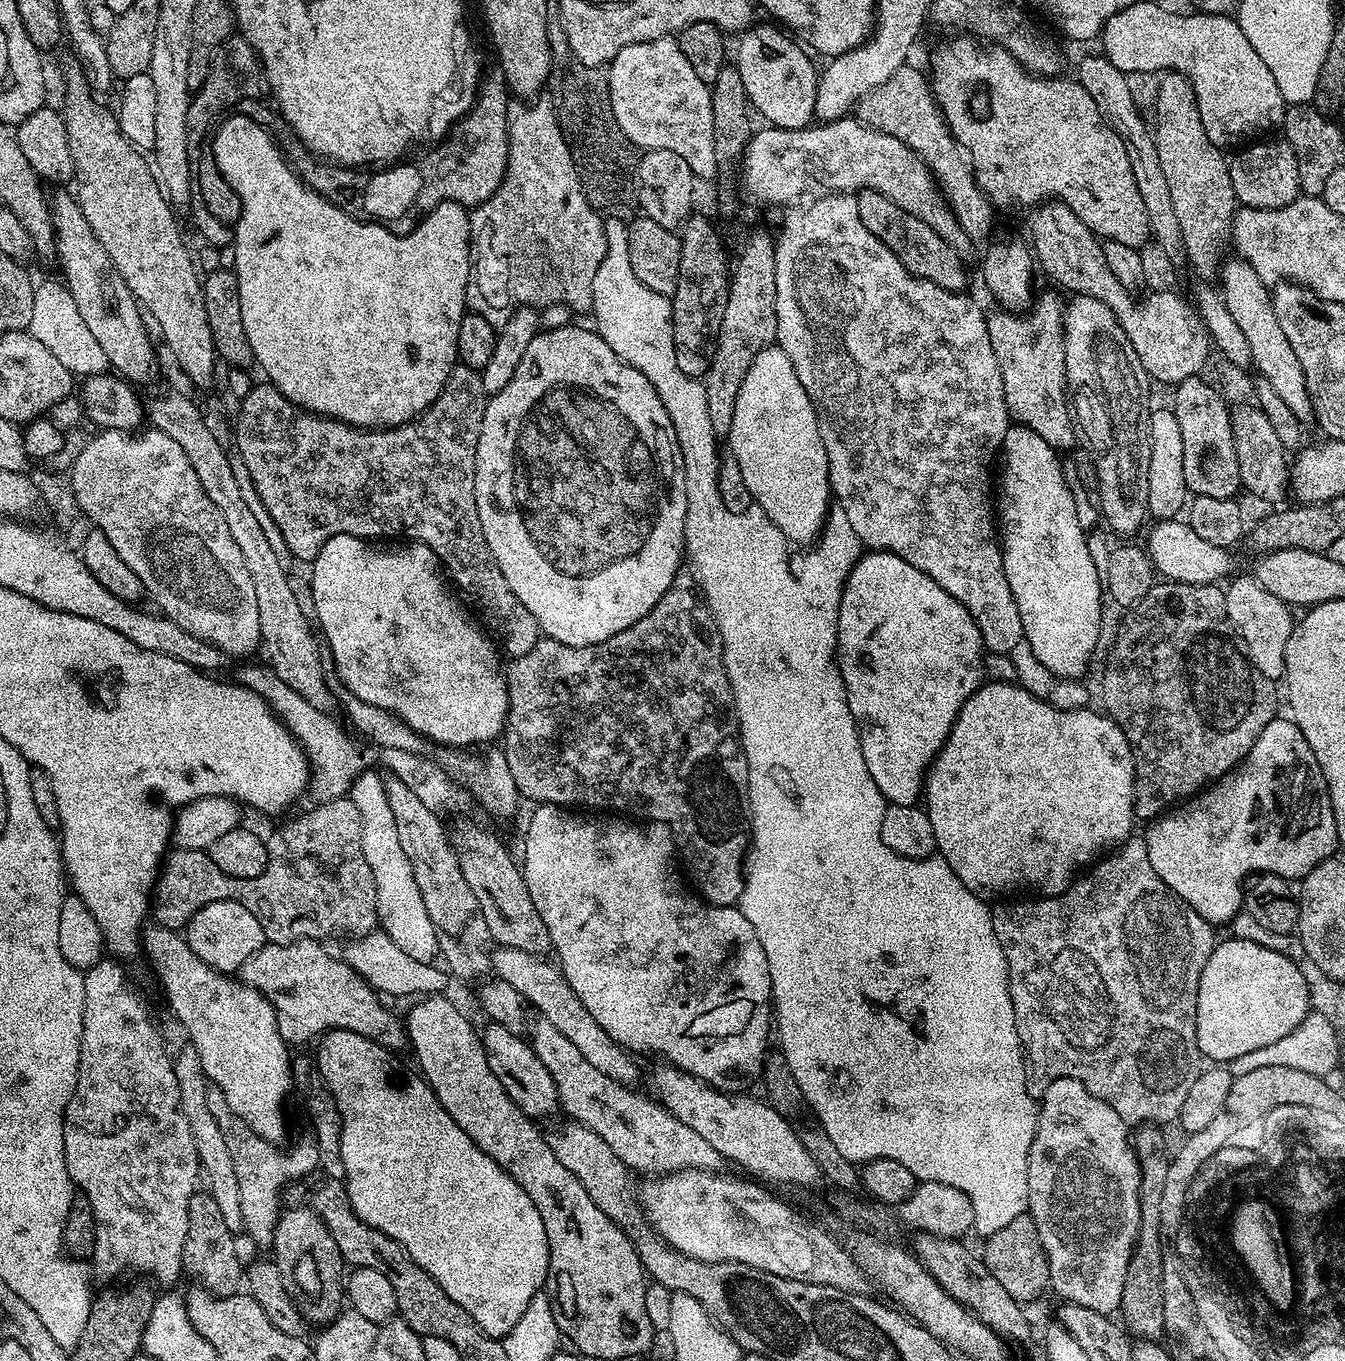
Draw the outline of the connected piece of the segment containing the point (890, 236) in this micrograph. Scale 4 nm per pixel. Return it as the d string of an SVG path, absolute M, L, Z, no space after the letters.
M873 188L860 189L856 200L863 226L894 252L910 274L920 279L928 279L948 291L960 292L964 288L964 268L960 265L956 250L949 248L944 239L934 230L930 230L930 226L926 226L926 222L902 210L890 198L875 192Z

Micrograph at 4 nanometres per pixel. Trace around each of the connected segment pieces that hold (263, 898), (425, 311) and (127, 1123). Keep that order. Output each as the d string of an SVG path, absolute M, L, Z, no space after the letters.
M347 795L336 800L325 800L315 806L317 808L286 821L272 837L267 837L268 865L262 874L258 874L258 878L234 878L230 874L222 874L203 848L169 851L162 871L156 877L154 899L150 904L155 923L163 928L184 930L202 906L233 900L246 906L246 910L258 918L265 941L269 944L292 944L296 940L324 942L331 932L356 932L355 935L361 937L373 931L378 924L374 874L370 874L366 854L362 854L362 817L358 815L358 806L354 806Z
M231 116L219 121L211 137L212 144L210 140L210 151L214 154L214 162L218 162L220 178L232 187L233 197L237 201L240 199L240 217L236 224L234 220L234 235L230 245L230 264L238 278L242 326L246 326L246 338L250 338L252 355L258 368L260 364L261 370L268 375L265 377L291 404L297 404L308 412L315 412L317 416L340 420L353 428L396 428L400 424L415 420L434 403L438 394L442 394L453 368L458 363L458 326L462 326L462 318L466 315L468 286L474 272L469 209L453 200L442 202L421 219L414 231L407 234L392 232L380 222L365 222L349 214L339 204L332 204L325 196L319 196L301 177L299 180L292 173L291 166L284 161L283 154L276 149L271 134L258 121L251 120L248 116Z
M101 958L93 968L83 973L84 981L84 1017L82 1018L82 1042L80 1043L80 1065L76 1075L76 1093L68 1104L64 1115L64 1157L66 1170L73 1185L87 1196L88 1204L96 1219L96 1245L92 1247L91 1263L96 1263L96 1272L112 1280L119 1272L141 1272L144 1276L153 1276L160 1284L172 1284L182 1276L184 1267L184 1247L186 1246L186 1226L188 1225L188 1207L193 1192L198 1188L201 1175L199 1155L195 1152L190 1125L180 1108L178 1080L175 1078L173 1057L164 1049L164 1040L160 1032L147 1020L148 1012L144 1004L128 989L124 981L124 968L119 959Z

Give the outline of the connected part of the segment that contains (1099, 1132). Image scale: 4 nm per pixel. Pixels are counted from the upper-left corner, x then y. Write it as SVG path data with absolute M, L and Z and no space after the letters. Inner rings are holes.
M1073 1076L1058 1078L1044 1091L1044 1095L1039 1101L1036 1133L1030 1142L1026 1174L1028 1175L1026 1212L1032 1217L1034 1226L1038 1230L1040 1245L1046 1254L1048 1283L1051 1291L1056 1291L1061 1296L1059 1298L1061 1301L1084 1306L1086 1310L1098 1310L1105 1314L1115 1313L1120 1307L1122 1286L1126 1282L1126 1266L1130 1264L1132 1247L1136 1245L1136 1235L1140 1229L1140 1163L1136 1161L1136 1152L1132 1149L1129 1125L1120 1117L1118 1110L1114 1110L1114 1106L1102 1102L1102 1098L1094 1098L1094 1094L1090 1094L1090 1090L1086 1090L1086 1086L1081 1080L1075 1080Z

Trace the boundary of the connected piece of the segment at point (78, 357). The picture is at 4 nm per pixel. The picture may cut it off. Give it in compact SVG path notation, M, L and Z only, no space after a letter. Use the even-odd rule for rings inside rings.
M48 280L45 284L37 283L34 287L34 310L30 313L30 322L27 331L31 332L66 370L72 372L73 377L87 378L98 376L109 371L110 365L106 354L102 351L102 346L98 346L98 341L94 334L86 326L82 314L78 314L78 306L74 306L74 298L70 290L60 282Z

